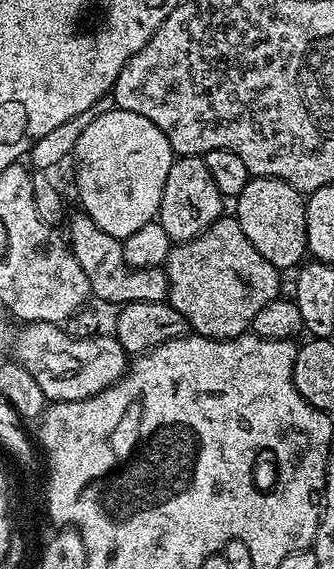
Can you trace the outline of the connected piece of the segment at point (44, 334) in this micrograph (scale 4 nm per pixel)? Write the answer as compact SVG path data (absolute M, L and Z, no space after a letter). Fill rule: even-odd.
M31 322L24 329L23 364L31 375L35 375L35 383L39 383L46 402L82 401L94 397L99 395L99 391L111 387L125 373L127 354L116 336L72 337L60 324L51 322Z

